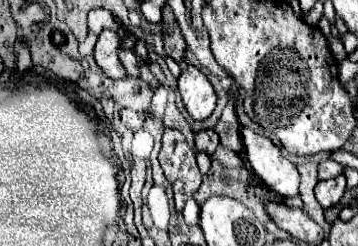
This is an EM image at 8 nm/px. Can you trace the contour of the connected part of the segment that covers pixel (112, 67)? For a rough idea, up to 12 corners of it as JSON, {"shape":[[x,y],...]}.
{"shape":[[102,31],[94,61],[110,79],[124,79],[118,59],[120,41],[114,31]]}

